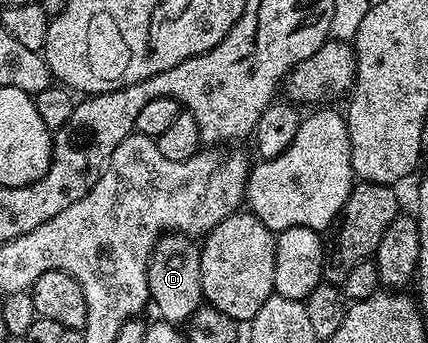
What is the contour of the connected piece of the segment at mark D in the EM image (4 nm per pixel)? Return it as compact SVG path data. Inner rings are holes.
M166 232L157 239L147 268L149 296L157 305L160 321L185 324L203 305L201 293L201 248L190 235Z

